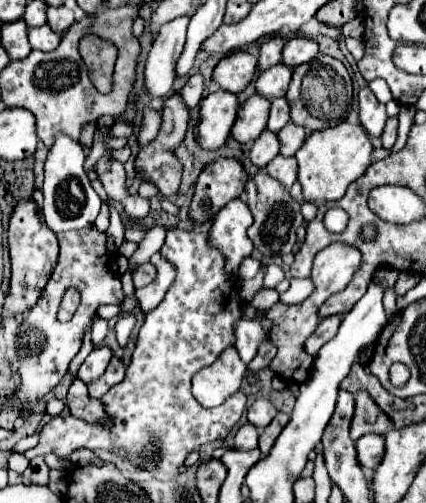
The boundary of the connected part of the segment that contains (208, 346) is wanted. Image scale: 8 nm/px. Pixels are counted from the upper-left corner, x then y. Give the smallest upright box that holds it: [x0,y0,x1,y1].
[23,229,247,479]

